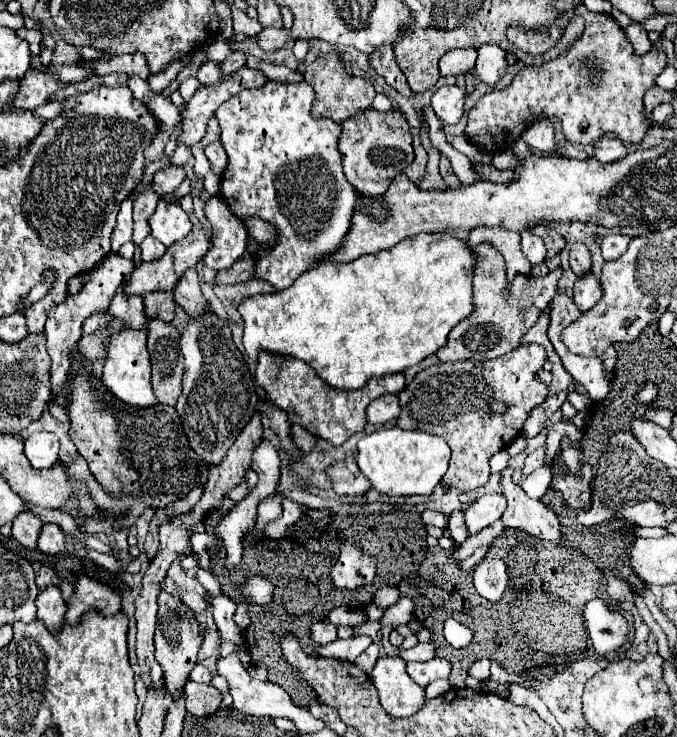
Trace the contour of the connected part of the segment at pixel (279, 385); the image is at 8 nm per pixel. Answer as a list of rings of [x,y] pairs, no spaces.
[[[261,351],[257,357],[257,381],[265,389],[267,397],[279,407],[287,411],[287,417],[291,423],[297,423],[301,427],[307,427],[313,435],[331,441],[333,445],[345,443],[351,435],[361,433],[367,419],[365,419],[365,409],[367,405],[385,393],[399,393],[405,387],[405,377],[403,373],[391,373],[383,377],[371,377],[367,387],[359,391],[339,391],[331,389],[317,373],[301,359],[295,357],[283,357],[283,355],[273,355],[267,351]]]

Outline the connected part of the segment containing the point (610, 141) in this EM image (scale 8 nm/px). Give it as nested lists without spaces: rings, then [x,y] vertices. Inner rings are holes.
[[[603,137],[593,145],[593,155],[601,163],[611,163],[627,155],[627,147],[617,137]]]

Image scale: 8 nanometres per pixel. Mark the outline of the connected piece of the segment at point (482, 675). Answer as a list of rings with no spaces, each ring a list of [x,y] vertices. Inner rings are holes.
[[[479,659],[475,661],[469,669],[467,669],[469,677],[477,679],[477,681],[487,681],[489,679],[489,661],[487,659]]]

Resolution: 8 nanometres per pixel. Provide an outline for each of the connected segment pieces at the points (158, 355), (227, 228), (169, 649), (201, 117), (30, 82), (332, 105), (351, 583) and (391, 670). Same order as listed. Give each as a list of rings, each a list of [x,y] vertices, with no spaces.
[[[161,319],[149,321],[149,355],[153,365],[153,391],[159,403],[175,405],[181,395],[183,355],[181,355],[181,331]]]
[[[211,197],[207,201],[205,213],[213,229],[213,249],[203,261],[215,271],[229,269],[247,251],[247,229],[231,213],[231,209],[227,209],[227,203],[223,199]]]
[[[161,591],[159,595],[159,615],[157,615],[157,631],[155,631],[155,659],[163,667],[163,679],[173,695],[177,699],[177,689],[187,681],[189,673],[195,667],[197,651],[203,643],[203,629],[195,617],[195,613],[179,601],[179,597]]]
[[[245,65],[239,71],[235,71],[227,77],[221,77],[221,81],[215,85],[199,87],[195,91],[195,95],[189,99],[187,109],[183,113],[185,123],[179,133],[179,143],[185,143],[187,147],[193,147],[195,143],[199,143],[205,135],[207,121],[215,115],[215,111],[221,103],[225,103],[233,95],[241,93],[243,89],[261,87],[265,83],[267,83],[267,77],[263,75],[263,71],[251,69]]]
[[[29,69],[27,75],[21,79],[19,93],[15,95],[15,101],[11,101],[9,107],[33,111],[39,105],[43,105],[51,93],[55,93],[57,89],[63,89],[63,87],[67,87],[67,83],[57,81],[51,73]]]
[[[341,53],[319,55],[311,65],[307,65],[307,69],[303,73],[305,81],[315,91],[315,111],[319,113],[319,117],[329,117],[333,121],[345,121],[347,117],[353,117],[357,113],[371,109],[373,97],[377,93],[371,81],[367,81],[363,77],[347,75],[339,57],[341,57]]]
[[[339,541],[339,565],[333,565],[329,575],[337,589],[355,589],[367,585],[375,577],[375,561],[359,547]]]
[[[379,657],[369,673],[381,707],[391,717],[411,717],[425,703],[425,689],[421,689],[405,671],[401,657]]]

